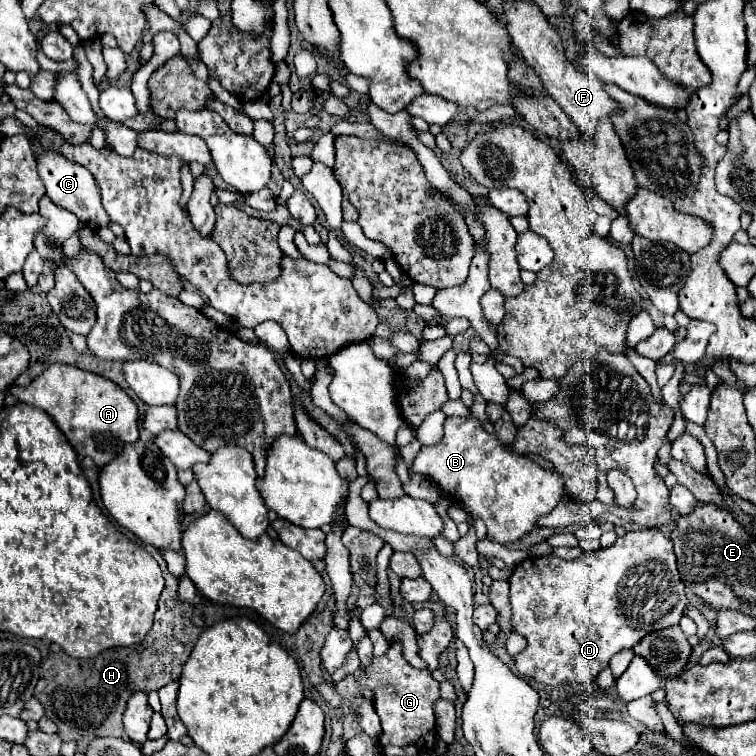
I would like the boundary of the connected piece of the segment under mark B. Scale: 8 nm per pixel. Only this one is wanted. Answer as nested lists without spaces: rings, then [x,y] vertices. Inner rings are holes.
[[[470,414],[468,418],[462,418],[462,416],[446,418],[444,438],[434,446],[420,448],[418,456],[412,462],[412,472],[428,476],[448,498],[464,504],[470,516],[480,518],[486,524],[488,540],[498,544],[516,542],[526,532],[530,532],[536,520],[548,514],[550,510],[554,510],[554,506],[562,500],[562,494],[564,494],[564,476],[554,466],[542,468],[530,458],[508,450],[494,434],[484,430],[482,422],[474,414]]]

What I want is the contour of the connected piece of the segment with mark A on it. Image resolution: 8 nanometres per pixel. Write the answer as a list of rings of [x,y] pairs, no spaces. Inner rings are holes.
[[[52,364],[26,388],[12,386],[10,392],[24,404],[32,404],[48,412],[72,448],[78,454],[90,456],[100,468],[112,462],[126,444],[134,444],[140,438],[140,414],[136,402],[126,394],[124,388],[94,372],[86,372],[68,364]]]

